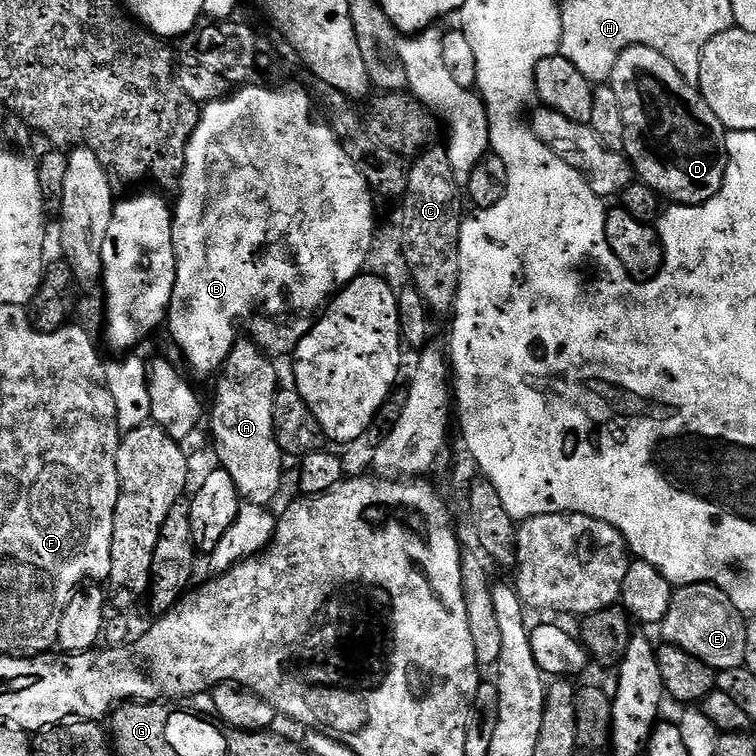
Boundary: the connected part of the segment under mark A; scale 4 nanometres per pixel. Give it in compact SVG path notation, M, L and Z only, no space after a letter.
M251 338L237 339L230 350L216 384L216 401L212 404L212 440L216 443L219 467L234 478L234 486L240 492L241 501L250 504L271 505L271 500L280 492L284 480L285 453L281 452L274 434L274 398L278 391L276 368L273 361Z

